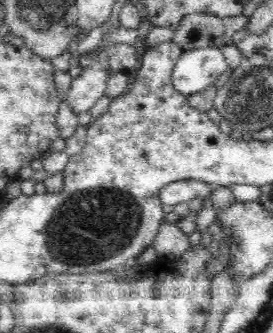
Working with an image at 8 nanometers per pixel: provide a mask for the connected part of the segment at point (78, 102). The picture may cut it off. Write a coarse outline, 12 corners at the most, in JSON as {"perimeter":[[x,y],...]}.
{"perimeter":[[84,63],[66,94],[85,113],[106,93],[109,74]]}

